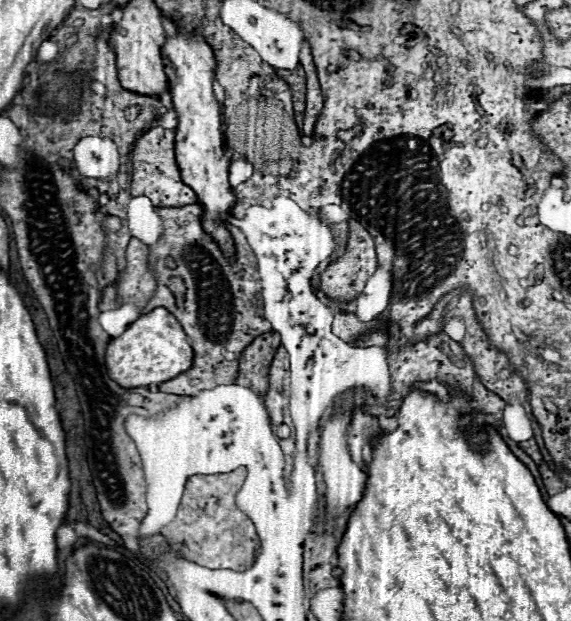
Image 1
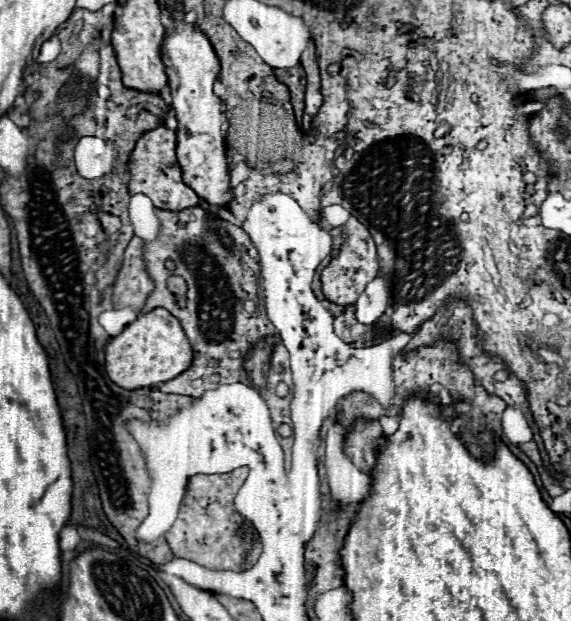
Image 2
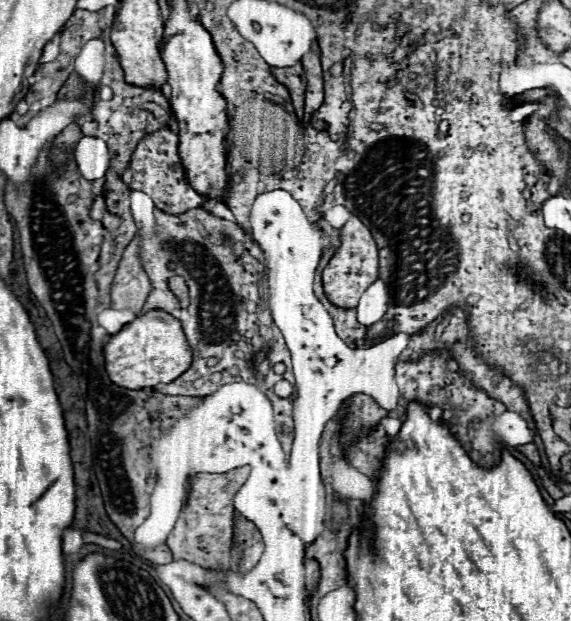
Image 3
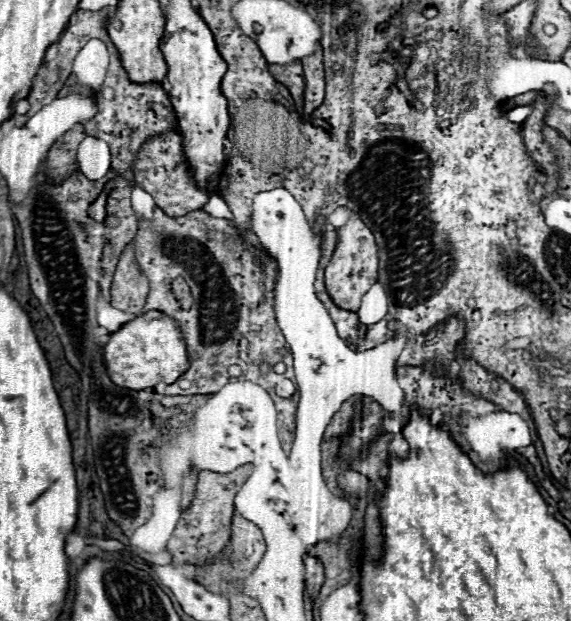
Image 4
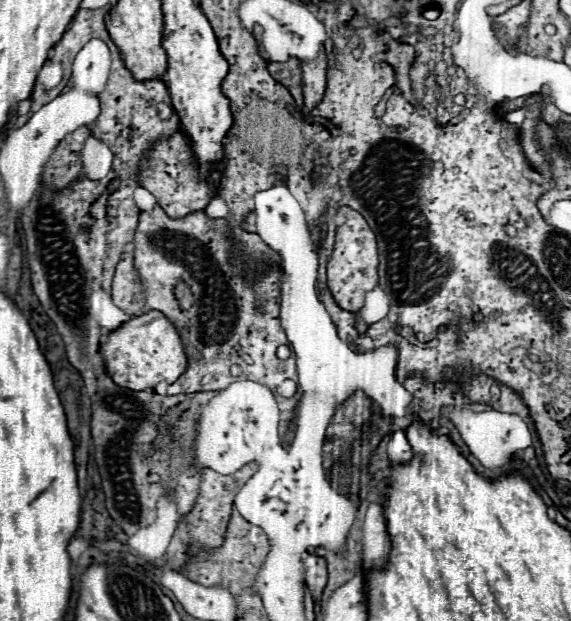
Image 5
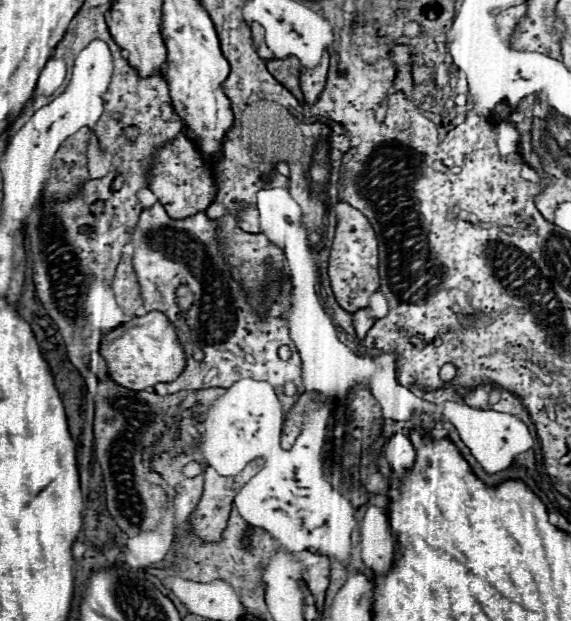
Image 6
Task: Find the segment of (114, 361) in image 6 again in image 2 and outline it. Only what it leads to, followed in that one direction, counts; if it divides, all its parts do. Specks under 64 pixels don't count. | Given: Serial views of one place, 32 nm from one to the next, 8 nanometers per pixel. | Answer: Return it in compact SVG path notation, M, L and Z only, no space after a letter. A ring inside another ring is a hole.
M156 308L138 316L106 344L106 372L110 380L122 388L146 388L160 382L170 382L186 372L190 364L190 342L186 340L180 322L164 308Z

